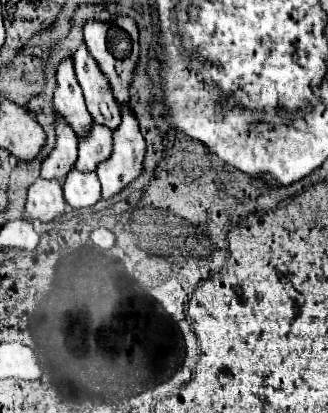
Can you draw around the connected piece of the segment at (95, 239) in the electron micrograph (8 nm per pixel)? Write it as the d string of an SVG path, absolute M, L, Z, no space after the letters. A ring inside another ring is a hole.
M104 227L94 229L92 235L90 235L90 239L92 239L92 243L94 243L96 247L100 247L100 249L112 249L114 243L116 243L114 233L112 233L110 229L104 229Z

